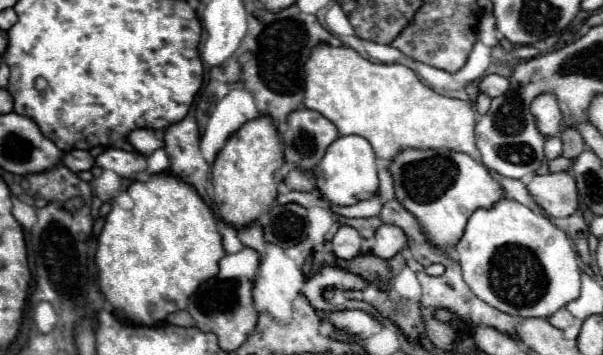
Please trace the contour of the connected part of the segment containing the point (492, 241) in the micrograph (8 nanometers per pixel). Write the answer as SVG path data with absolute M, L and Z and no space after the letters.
M500 198L496 204L492 204L492 208L478 208L468 218L464 234L454 246L454 256L462 266L464 282L470 286L470 290L486 304L510 316L548 318L568 302L576 300L580 294L578 254L568 234L556 228L546 216L532 212L528 206L510 198Z

